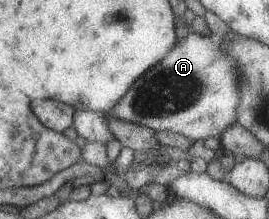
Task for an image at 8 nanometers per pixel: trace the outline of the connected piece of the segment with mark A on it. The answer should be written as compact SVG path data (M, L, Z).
M192 30L184 39L175 41L167 54L158 63L146 69L137 77L126 93L110 109L111 114L118 120L128 120L134 124L151 130L174 132L187 137L190 141L218 138L219 135L236 122L236 112L239 101L239 71L234 60L221 52L221 45L212 35L199 35Z

